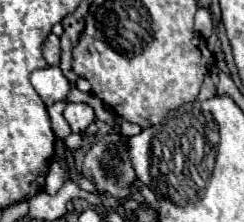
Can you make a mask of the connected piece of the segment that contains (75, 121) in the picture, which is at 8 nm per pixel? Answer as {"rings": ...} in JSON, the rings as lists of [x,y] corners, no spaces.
{"rings":[[[68,103],[64,109],[64,117],[74,133],[82,133],[96,119],[92,107],[84,103]]]}

